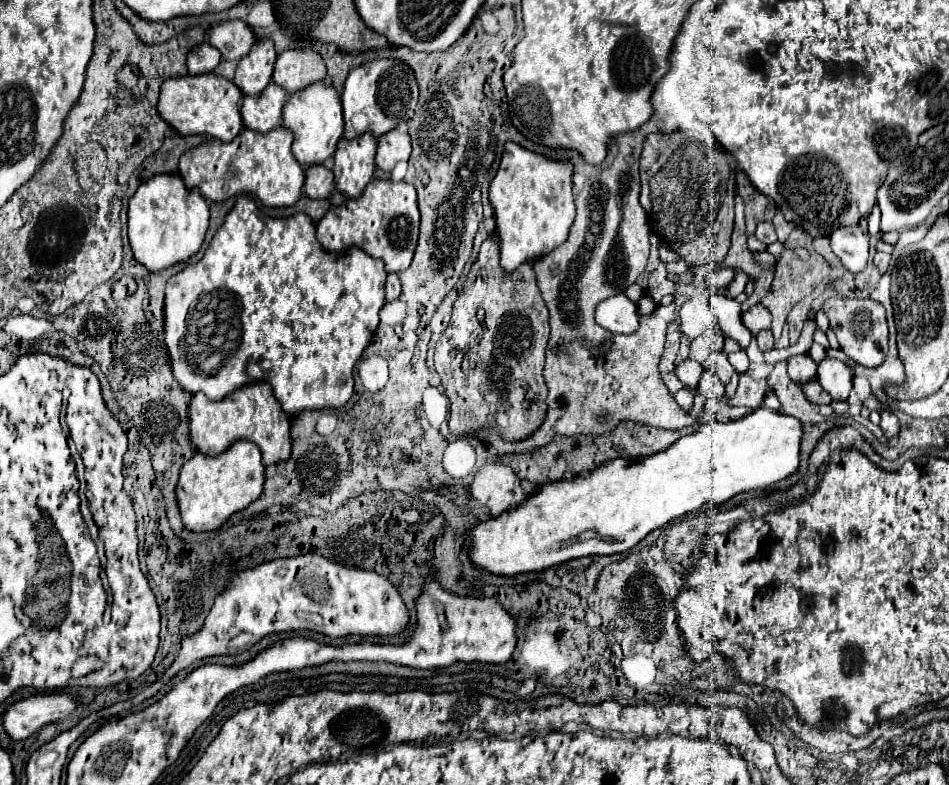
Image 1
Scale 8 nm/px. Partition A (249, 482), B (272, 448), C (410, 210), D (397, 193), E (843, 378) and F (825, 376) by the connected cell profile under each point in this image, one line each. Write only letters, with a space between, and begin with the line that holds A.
A
B
C D
E F

